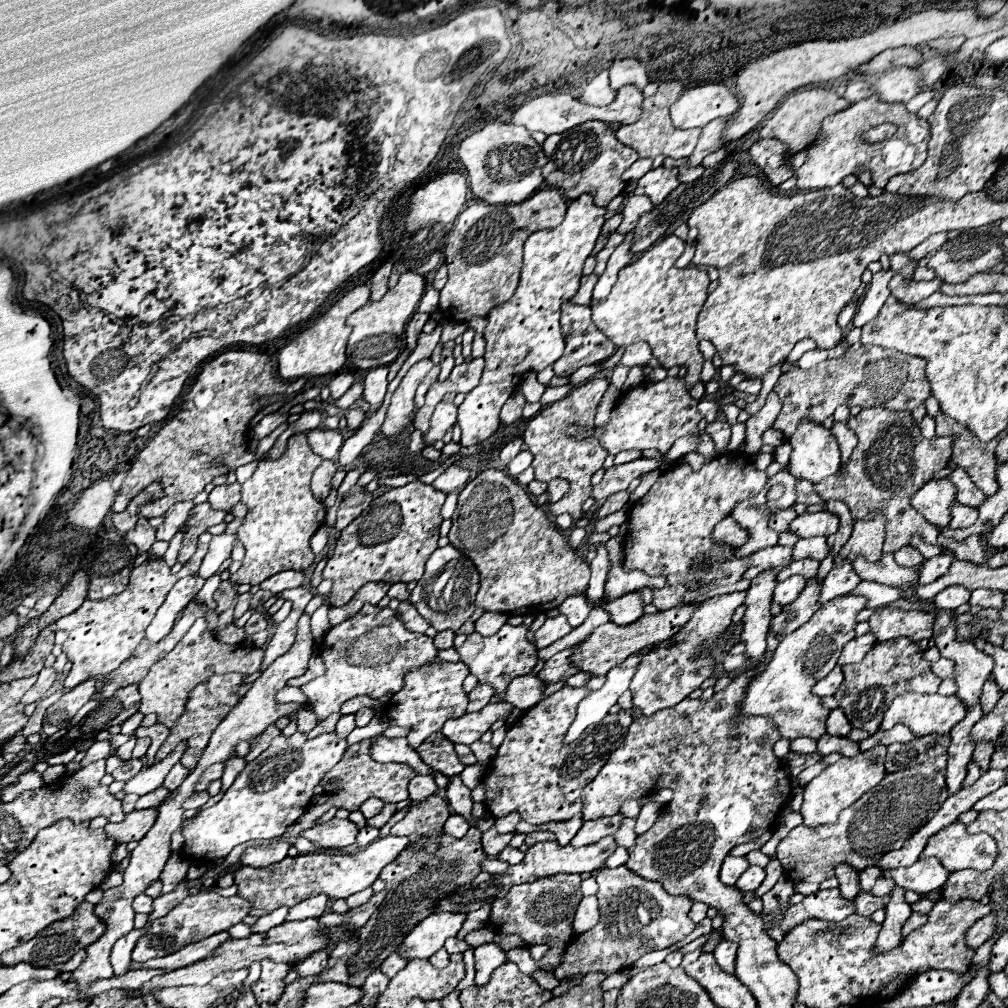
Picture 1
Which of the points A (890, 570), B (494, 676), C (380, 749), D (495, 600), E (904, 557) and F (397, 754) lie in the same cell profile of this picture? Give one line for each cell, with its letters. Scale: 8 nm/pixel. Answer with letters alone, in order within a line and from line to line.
A
B
C F
D
E

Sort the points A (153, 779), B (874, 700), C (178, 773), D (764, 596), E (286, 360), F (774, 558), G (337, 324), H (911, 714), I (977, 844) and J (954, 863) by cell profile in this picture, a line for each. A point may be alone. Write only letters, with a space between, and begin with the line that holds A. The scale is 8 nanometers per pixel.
A
B
C
D
E G
F
H
I J

